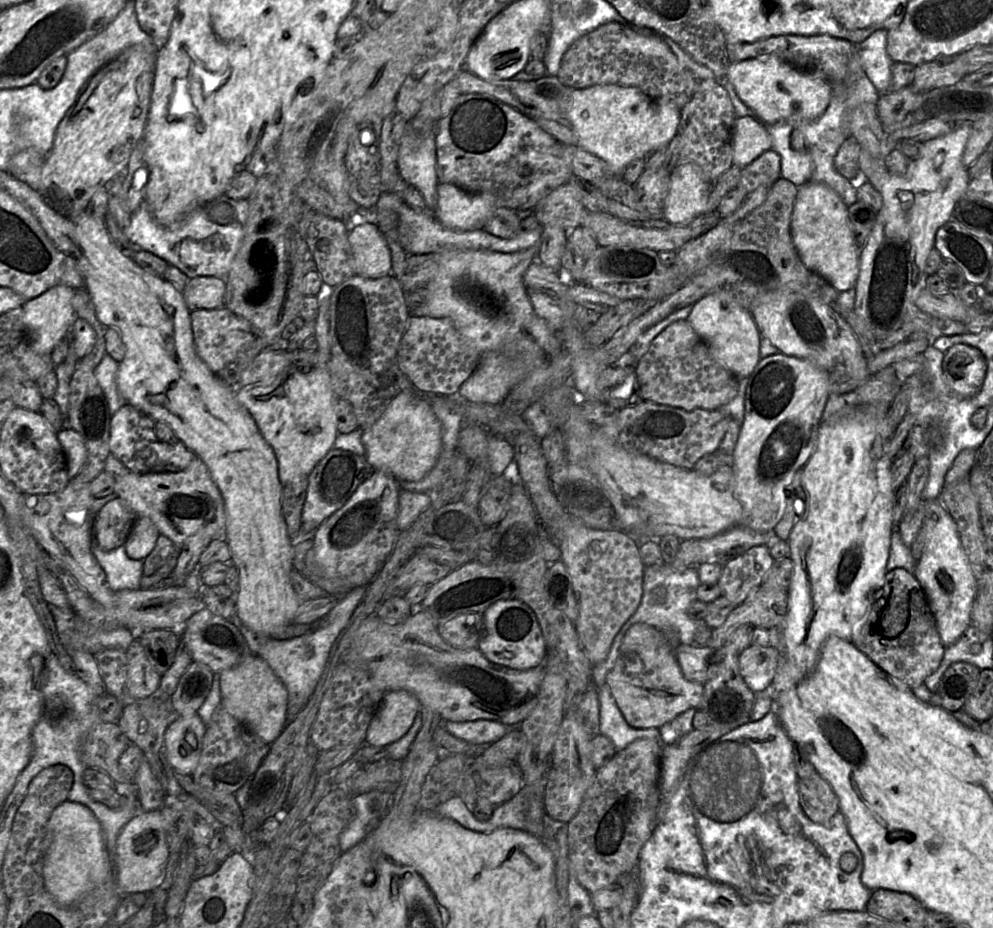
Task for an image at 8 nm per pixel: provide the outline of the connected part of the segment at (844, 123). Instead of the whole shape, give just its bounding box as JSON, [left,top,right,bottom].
[766,90,857,206]

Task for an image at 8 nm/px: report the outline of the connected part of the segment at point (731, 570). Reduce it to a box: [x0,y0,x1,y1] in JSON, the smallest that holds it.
[717,545,774,605]

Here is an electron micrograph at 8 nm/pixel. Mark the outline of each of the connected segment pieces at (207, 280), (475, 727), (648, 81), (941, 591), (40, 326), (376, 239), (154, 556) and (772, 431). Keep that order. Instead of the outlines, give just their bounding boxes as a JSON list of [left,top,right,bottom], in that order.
[[183,277,225,312],[440,720,513,745],[557,22,701,109],[913,492,977,646],[22,285,76,355],[348,224,391,279],[141,535,178,590],[733,351,830,532]]

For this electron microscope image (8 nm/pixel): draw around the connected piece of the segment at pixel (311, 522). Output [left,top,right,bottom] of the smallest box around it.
[298,449,373,537]

